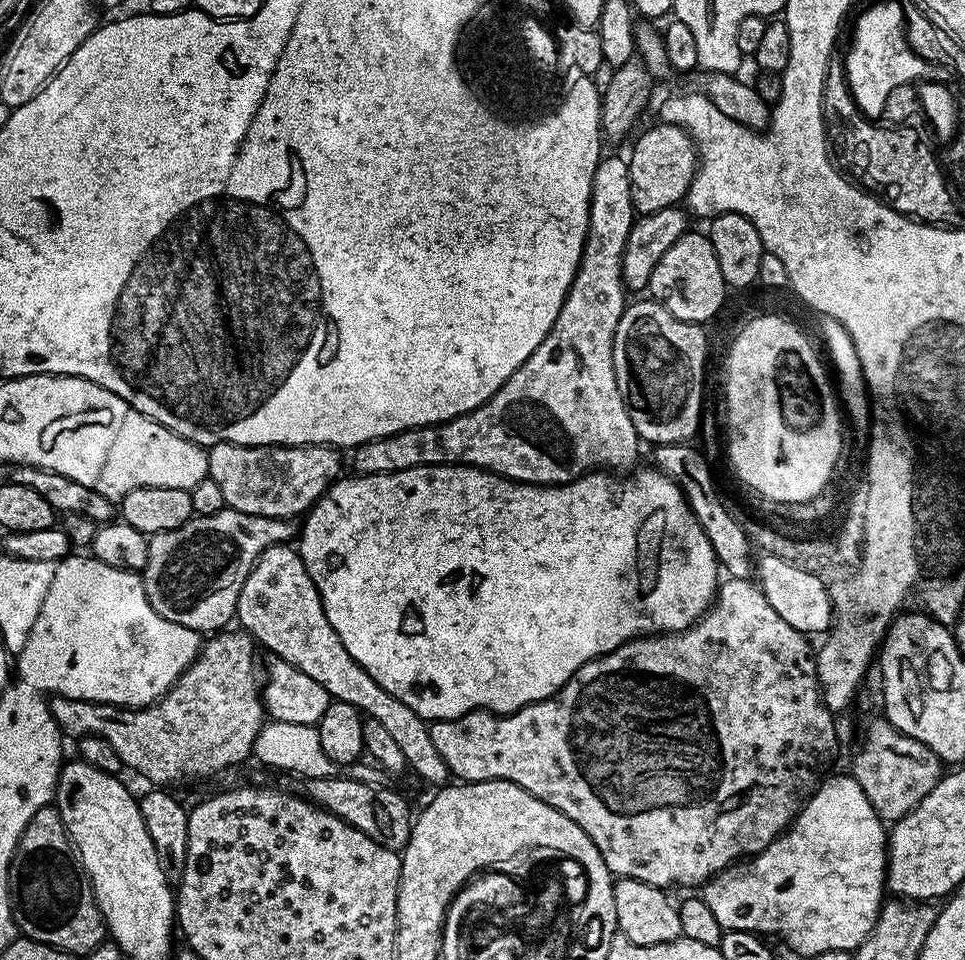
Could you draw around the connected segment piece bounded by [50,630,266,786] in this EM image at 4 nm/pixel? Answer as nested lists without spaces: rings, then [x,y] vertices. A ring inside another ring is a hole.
[[[232,631],[209,635],[201,643],[196,661],[155,704],[146,708],[121,708],[53,695],[52,719],[65,737],[101,736],[118,750],[125,769],[133,768],[156,786],[172,786],[168,784],[224,772],[253,755],[260,729],[266,723],[262,672],[256,669],[258,645],[247,632]]]

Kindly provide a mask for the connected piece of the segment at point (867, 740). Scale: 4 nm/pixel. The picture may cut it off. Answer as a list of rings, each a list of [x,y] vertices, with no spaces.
[[[883,718],[872,720],[864,732],[864,741],[852,760],[850,775],[862,786],[870,806],[885,822],[895,822],[910,814],[934,790],[942,775],[942,761],[922,742],[902,734]]]

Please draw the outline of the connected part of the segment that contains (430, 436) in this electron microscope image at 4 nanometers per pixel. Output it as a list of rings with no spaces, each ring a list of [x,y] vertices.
[[[605,155],[594,170],[584,253],[568,296],[562,302],[562,310],[558,310],[558,318],[550,334],[546,334],[542,346],[538,346],[538,350],[534,350],[534,354],[530,354],[530,358],[526,358],[526,362],[522,362],[522,366],[518,366],[518,370],[514,370],[514,374],[510,374],[510,378],[506,378],[502,387],[482,406],[444,424],[411,428],[366,442],[351,453],[352,464],[356,467],[353,469],[369,476],[410,470],[427,464],[469,464],[496,472],[519,484],[569,484],[585,472],[631,469],[637,463],[636,455],[640,452],[642,441],[618,390],[618,378],[614,378],[612,343],[614,330],[626,307],[622,254],[637,215],[632,207],[627,159],[623,155]]]

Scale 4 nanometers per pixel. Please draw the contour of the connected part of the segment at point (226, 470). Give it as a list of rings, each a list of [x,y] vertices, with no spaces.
[[[214,444],[207,449],[207,479],[218,482],[225,505],[242,514],[274,516],[277,518],[299,517],[320,499],[329,486],[335,484],[340,472],[341,453],[326,444],[271,444],[270,446],[242,446],[241,444]]]

